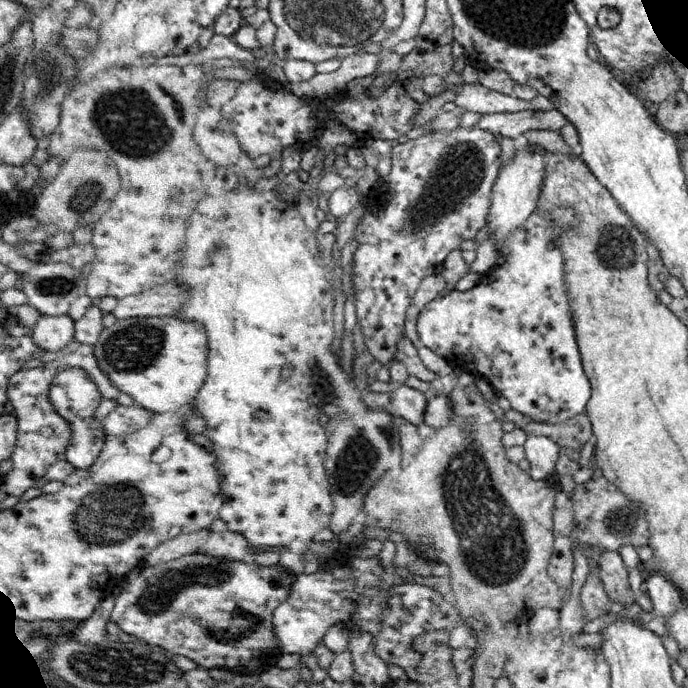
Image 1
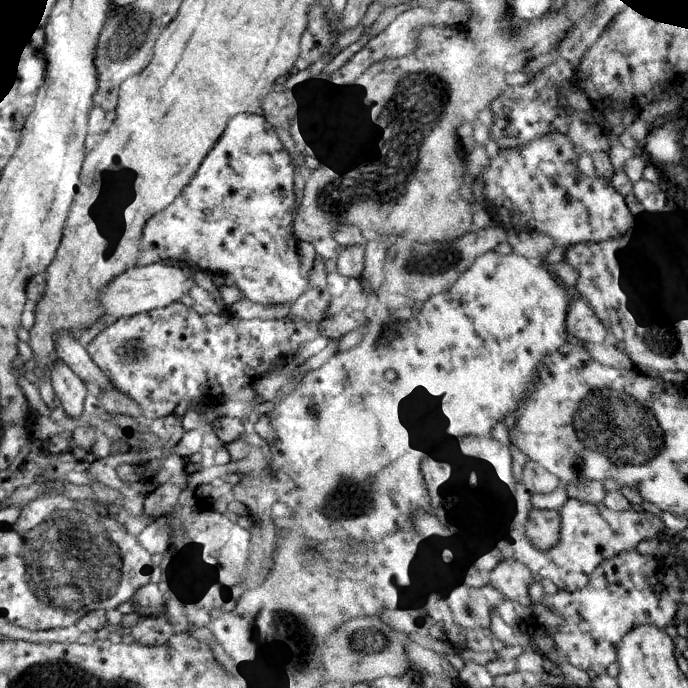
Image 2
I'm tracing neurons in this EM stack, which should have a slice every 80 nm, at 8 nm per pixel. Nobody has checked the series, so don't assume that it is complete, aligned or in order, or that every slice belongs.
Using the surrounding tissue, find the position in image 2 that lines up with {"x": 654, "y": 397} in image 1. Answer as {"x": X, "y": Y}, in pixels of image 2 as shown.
{"x": 200, "y": 63}

